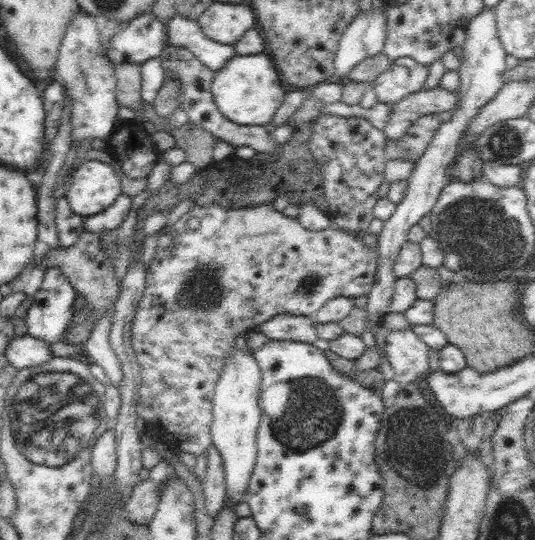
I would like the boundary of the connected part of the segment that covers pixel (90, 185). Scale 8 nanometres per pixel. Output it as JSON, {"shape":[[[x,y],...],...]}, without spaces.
{"shape":[[[106,160],[83,161],[71,175],[71,187],[63,202],[83,218],[109,209],[122,194],[121,181]]]}

